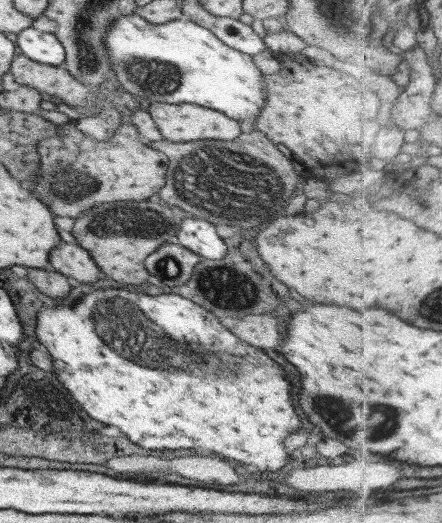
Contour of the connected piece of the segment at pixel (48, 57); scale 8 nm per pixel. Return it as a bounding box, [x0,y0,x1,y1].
[16,27,65,66]

